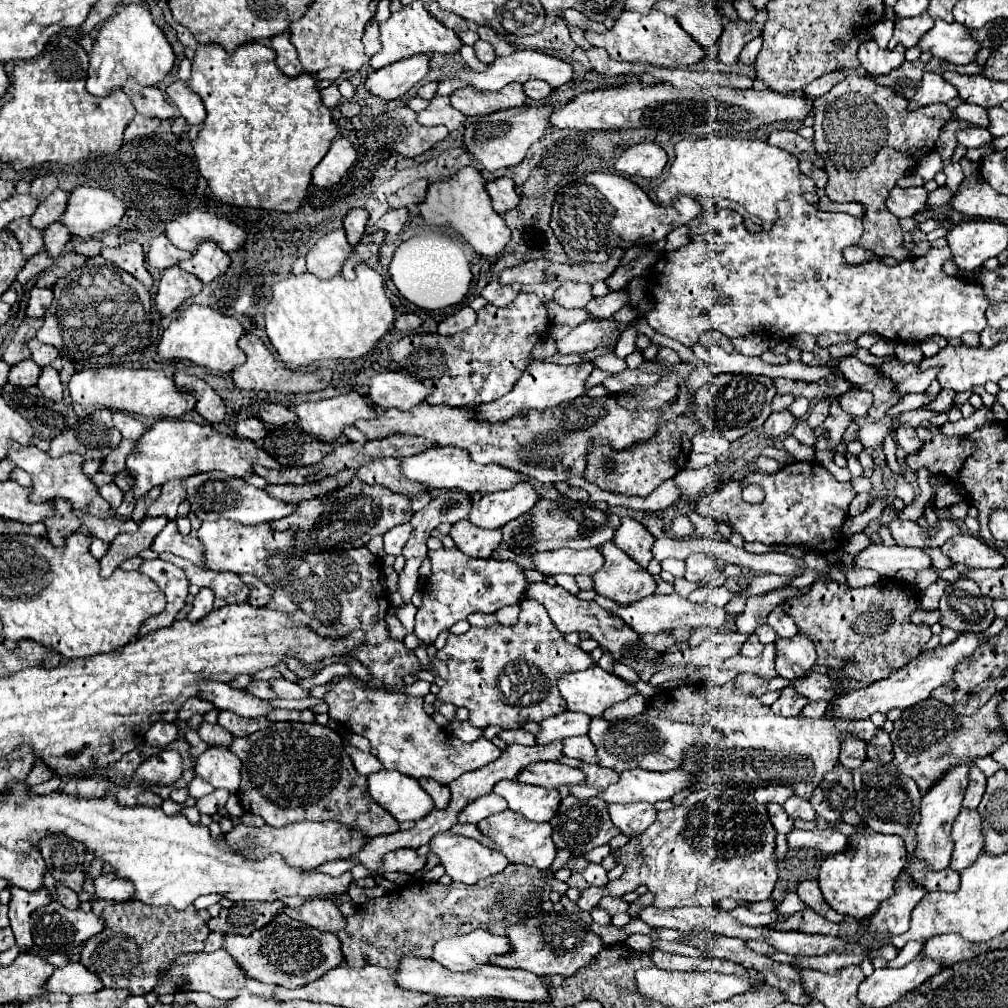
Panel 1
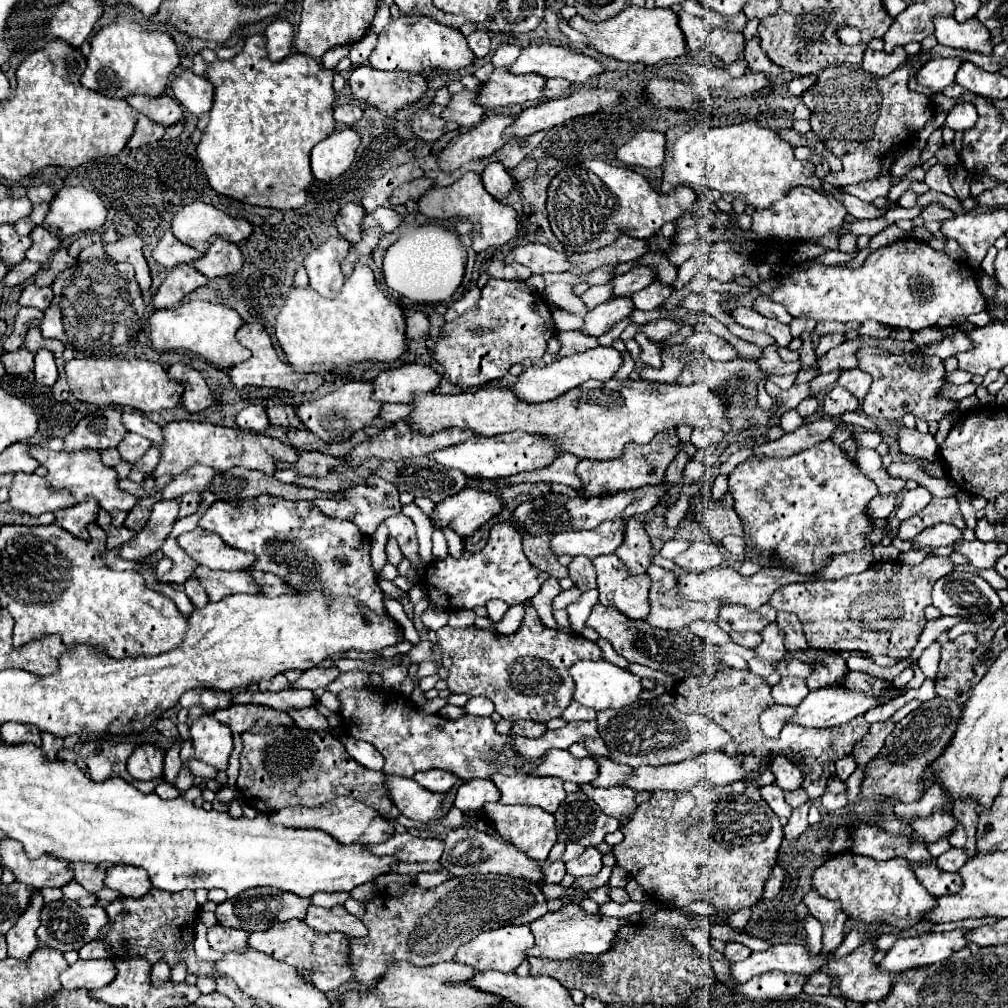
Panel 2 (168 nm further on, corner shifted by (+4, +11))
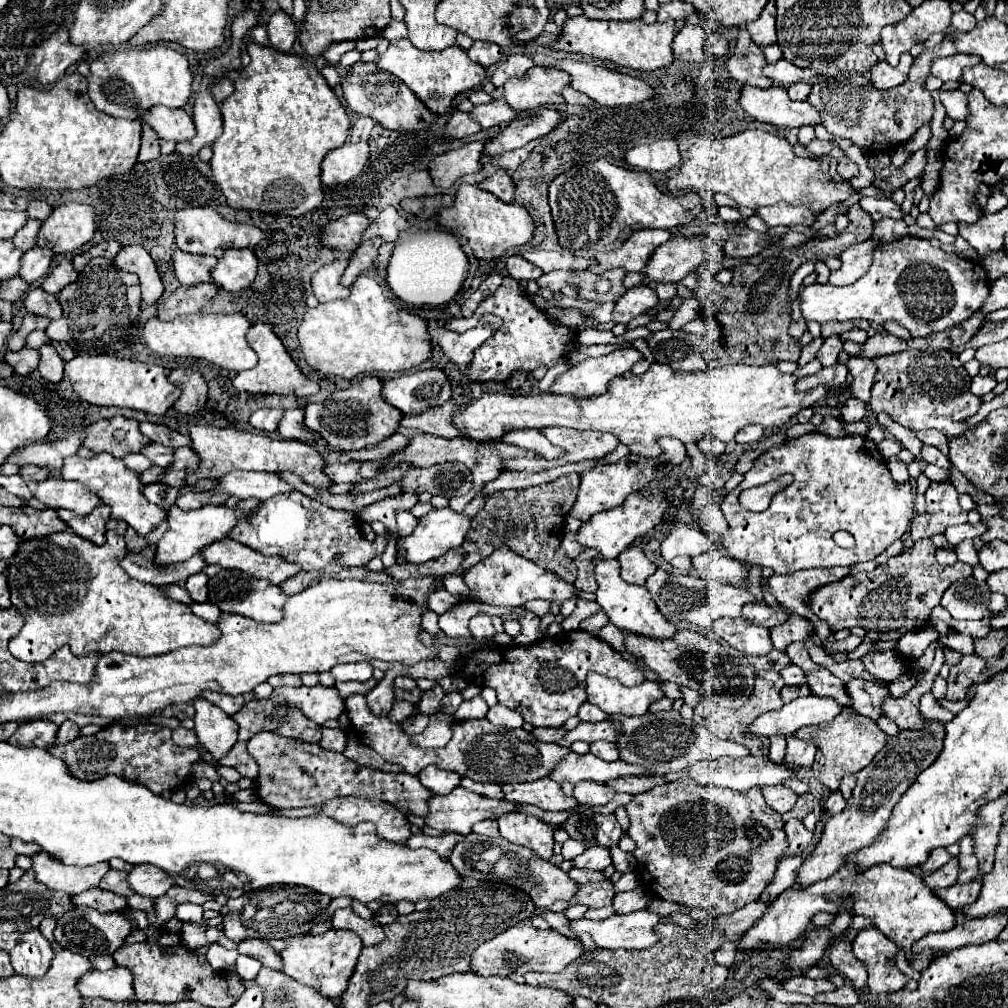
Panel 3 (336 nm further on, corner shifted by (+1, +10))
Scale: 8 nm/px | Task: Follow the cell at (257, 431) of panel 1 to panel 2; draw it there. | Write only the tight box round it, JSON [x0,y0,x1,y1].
[236,405,270,433]

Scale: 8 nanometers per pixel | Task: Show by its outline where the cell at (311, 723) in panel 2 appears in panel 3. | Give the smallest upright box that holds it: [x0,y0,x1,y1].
[319,728,345,752]

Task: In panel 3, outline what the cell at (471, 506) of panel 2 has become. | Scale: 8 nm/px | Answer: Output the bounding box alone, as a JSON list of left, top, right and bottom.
[403,506,473,562]

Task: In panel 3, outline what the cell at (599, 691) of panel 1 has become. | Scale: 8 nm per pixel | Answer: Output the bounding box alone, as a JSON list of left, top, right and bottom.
[587,674,663,716]

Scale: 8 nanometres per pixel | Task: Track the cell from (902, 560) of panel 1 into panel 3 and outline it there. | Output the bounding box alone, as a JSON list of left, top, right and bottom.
[943,522,987,544]

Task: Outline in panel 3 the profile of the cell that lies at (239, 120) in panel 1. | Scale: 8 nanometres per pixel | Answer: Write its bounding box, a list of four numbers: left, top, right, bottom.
[211,42,349,216]

